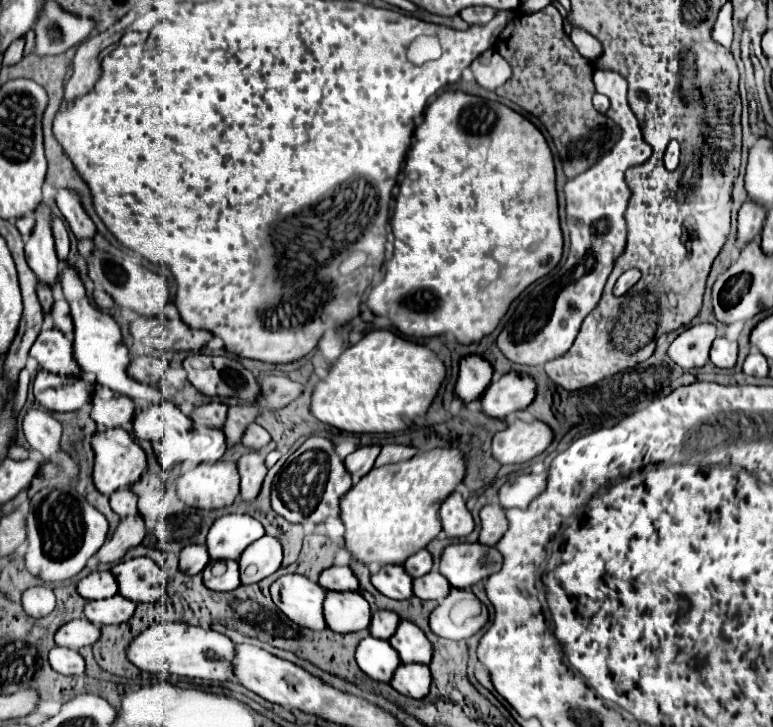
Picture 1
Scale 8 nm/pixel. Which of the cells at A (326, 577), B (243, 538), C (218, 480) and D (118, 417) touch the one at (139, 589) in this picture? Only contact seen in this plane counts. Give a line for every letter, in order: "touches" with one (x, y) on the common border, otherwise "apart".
A: apart
B: apart
C: apart
D: apart

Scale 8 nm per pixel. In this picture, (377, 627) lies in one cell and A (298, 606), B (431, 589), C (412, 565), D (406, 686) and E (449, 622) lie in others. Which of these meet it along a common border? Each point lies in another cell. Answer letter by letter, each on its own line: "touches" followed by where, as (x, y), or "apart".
A: apart
B: apart
C: apart
D: apart
E: apart

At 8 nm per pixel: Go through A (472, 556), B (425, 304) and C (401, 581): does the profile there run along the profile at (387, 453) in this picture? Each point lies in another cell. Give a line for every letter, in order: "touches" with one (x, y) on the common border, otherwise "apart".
A: apart
B: apart
C: apart

